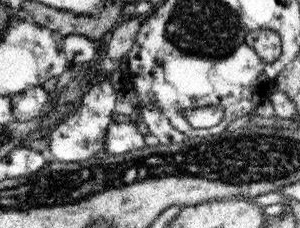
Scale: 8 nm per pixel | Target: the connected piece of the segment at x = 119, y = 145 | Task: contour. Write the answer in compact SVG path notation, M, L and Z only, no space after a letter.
M113 121L105 133L105 152L109 155L121 155L145 146L144 136L137 130L135 122Z

